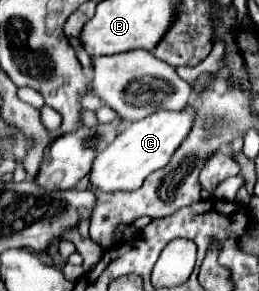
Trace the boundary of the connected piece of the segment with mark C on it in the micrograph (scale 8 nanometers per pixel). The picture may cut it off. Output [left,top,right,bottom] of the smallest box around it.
[91,107,195,191]

